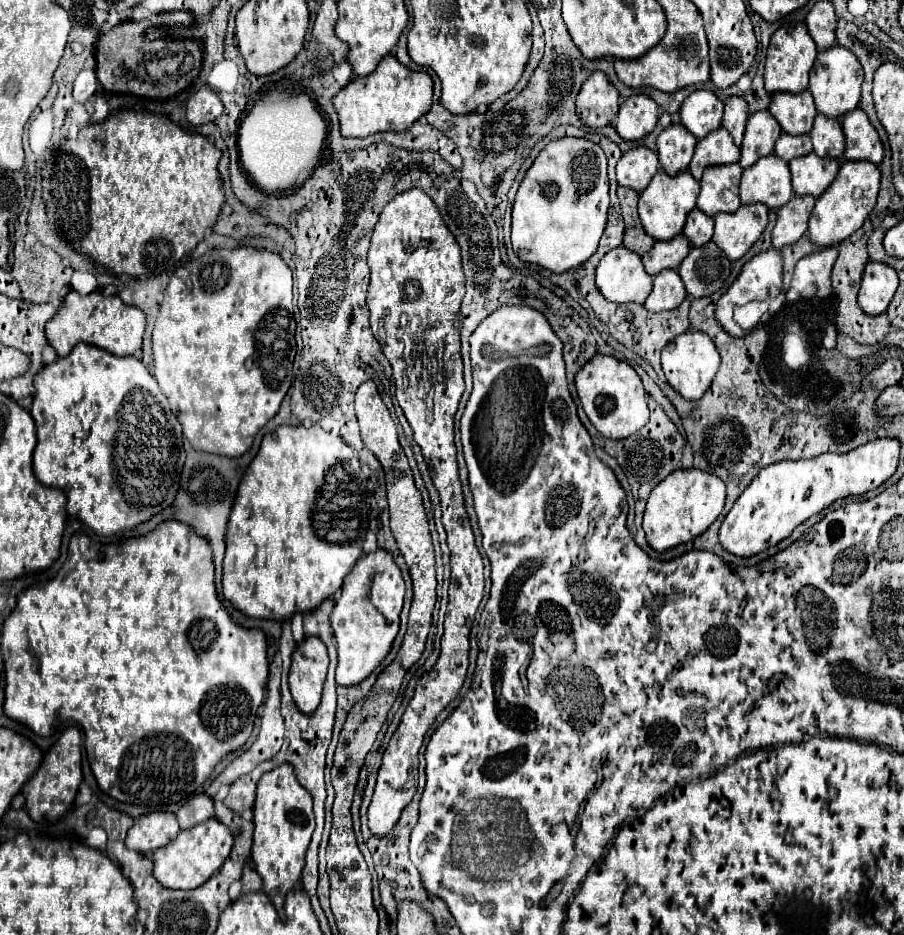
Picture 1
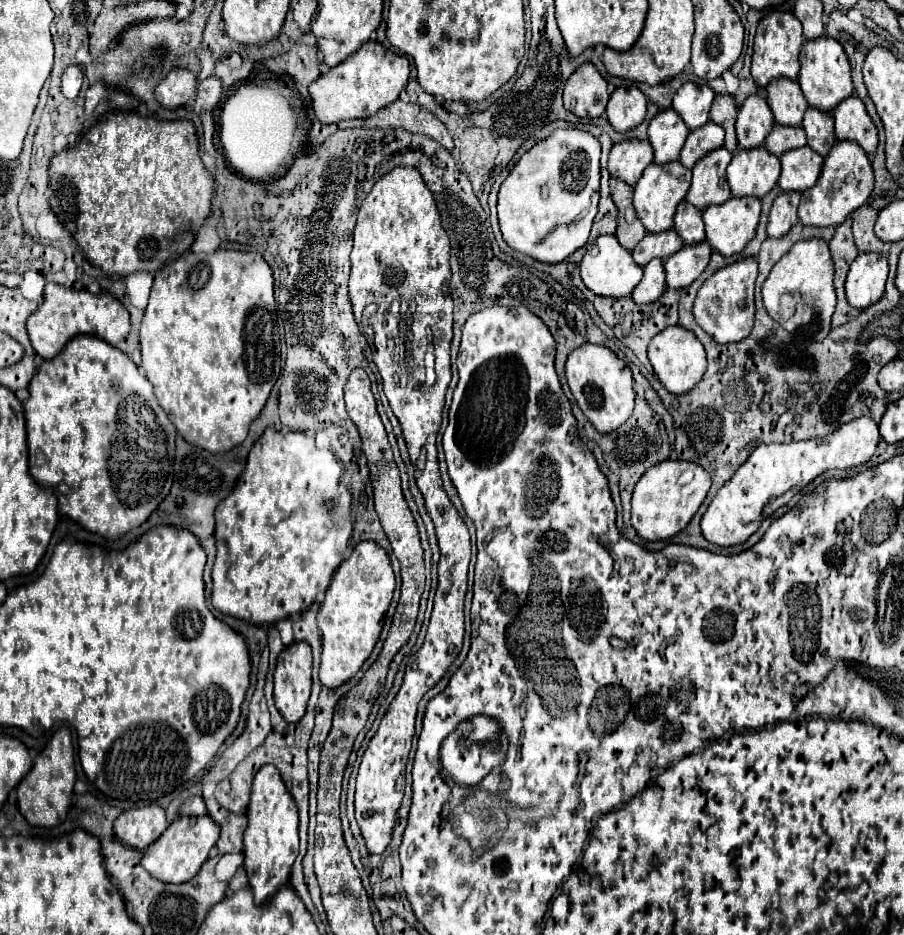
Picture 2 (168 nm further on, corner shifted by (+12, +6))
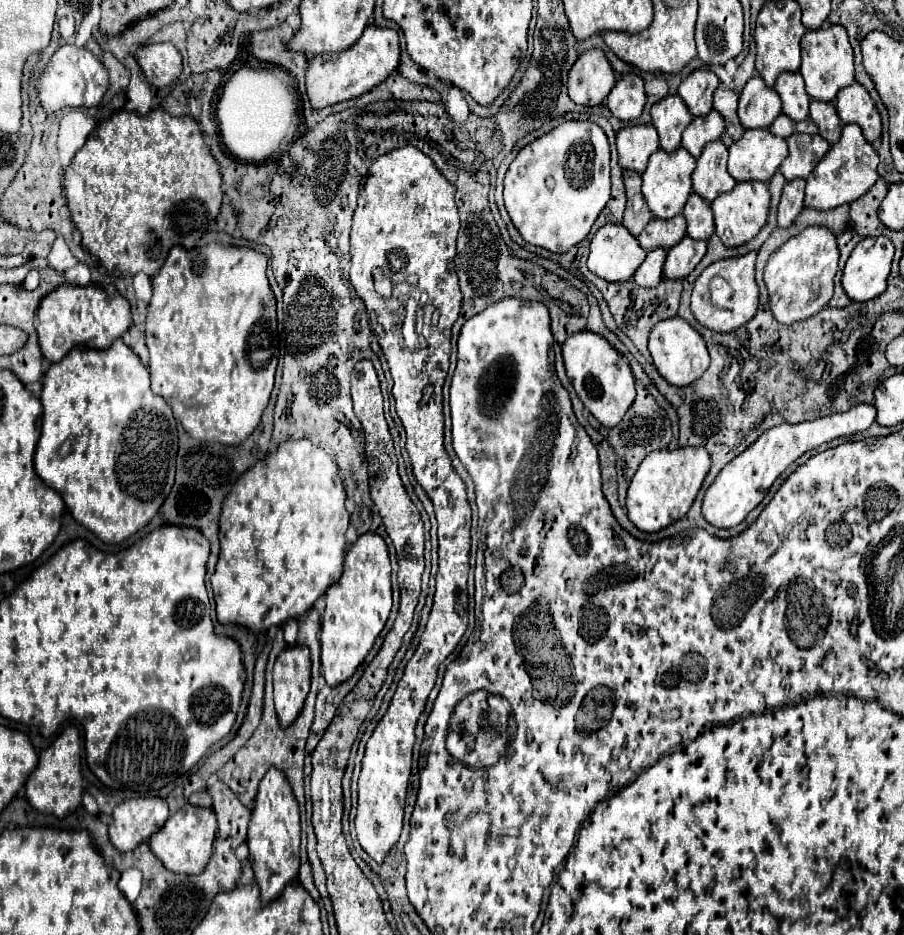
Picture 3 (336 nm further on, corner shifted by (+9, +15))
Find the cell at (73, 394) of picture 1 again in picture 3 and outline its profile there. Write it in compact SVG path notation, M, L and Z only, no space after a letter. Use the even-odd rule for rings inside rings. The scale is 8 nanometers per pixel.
M115 340L107 350L77 346L47 370L41 402L43 426L35 452L35 472L41 480L55 488L73 518L103 542L119 544L141 530L171 492L177 456L177 422L167 402L151 392L149 370L141 364L139 356L123 340ZM67 442L75 450L61 454L59 448Z

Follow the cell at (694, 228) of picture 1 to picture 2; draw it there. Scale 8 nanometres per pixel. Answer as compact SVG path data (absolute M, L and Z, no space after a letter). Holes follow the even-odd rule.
M682 201L674 215L674 229L682 237L686 245L694 245L704 241L704 223L702 223L702 211L688 201Z

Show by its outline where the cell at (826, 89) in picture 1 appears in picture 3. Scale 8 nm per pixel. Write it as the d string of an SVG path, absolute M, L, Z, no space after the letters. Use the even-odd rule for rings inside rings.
M827 26L819 30L807 30L801 40L801 70L805 78L807 94L815 100L831 102L837 92L855 82L853 70L853 48L849 44L847 32L843 26Z

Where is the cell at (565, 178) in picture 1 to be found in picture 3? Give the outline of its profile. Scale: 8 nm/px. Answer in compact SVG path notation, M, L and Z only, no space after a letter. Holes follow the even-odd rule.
M563 122L545 136L527 144L519 150L505 174L503 196L505 208L525 242L549 252L567 252L571 246L577 246L589 234L593 222L611 196L609 144L601 126L595 122Z

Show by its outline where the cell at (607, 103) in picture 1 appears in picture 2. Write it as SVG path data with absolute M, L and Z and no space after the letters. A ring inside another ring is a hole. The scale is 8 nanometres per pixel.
M592 63L580 65L564 87L564 107L576 117L602 117L608 103L608 85Z

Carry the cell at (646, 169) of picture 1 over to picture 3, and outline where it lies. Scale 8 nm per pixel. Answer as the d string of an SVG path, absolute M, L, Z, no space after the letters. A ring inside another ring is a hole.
M653 124L625 126L617 132L617 150L621 168L645 172L649 156L659 148L659 138Z

